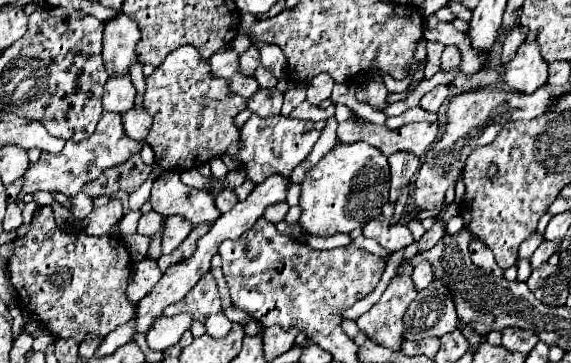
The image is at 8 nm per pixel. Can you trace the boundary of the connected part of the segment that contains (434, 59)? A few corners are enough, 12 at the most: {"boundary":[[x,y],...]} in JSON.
{"boundary":[[439,42],[427,44],[427,68],[441,68],[445,46]]}

